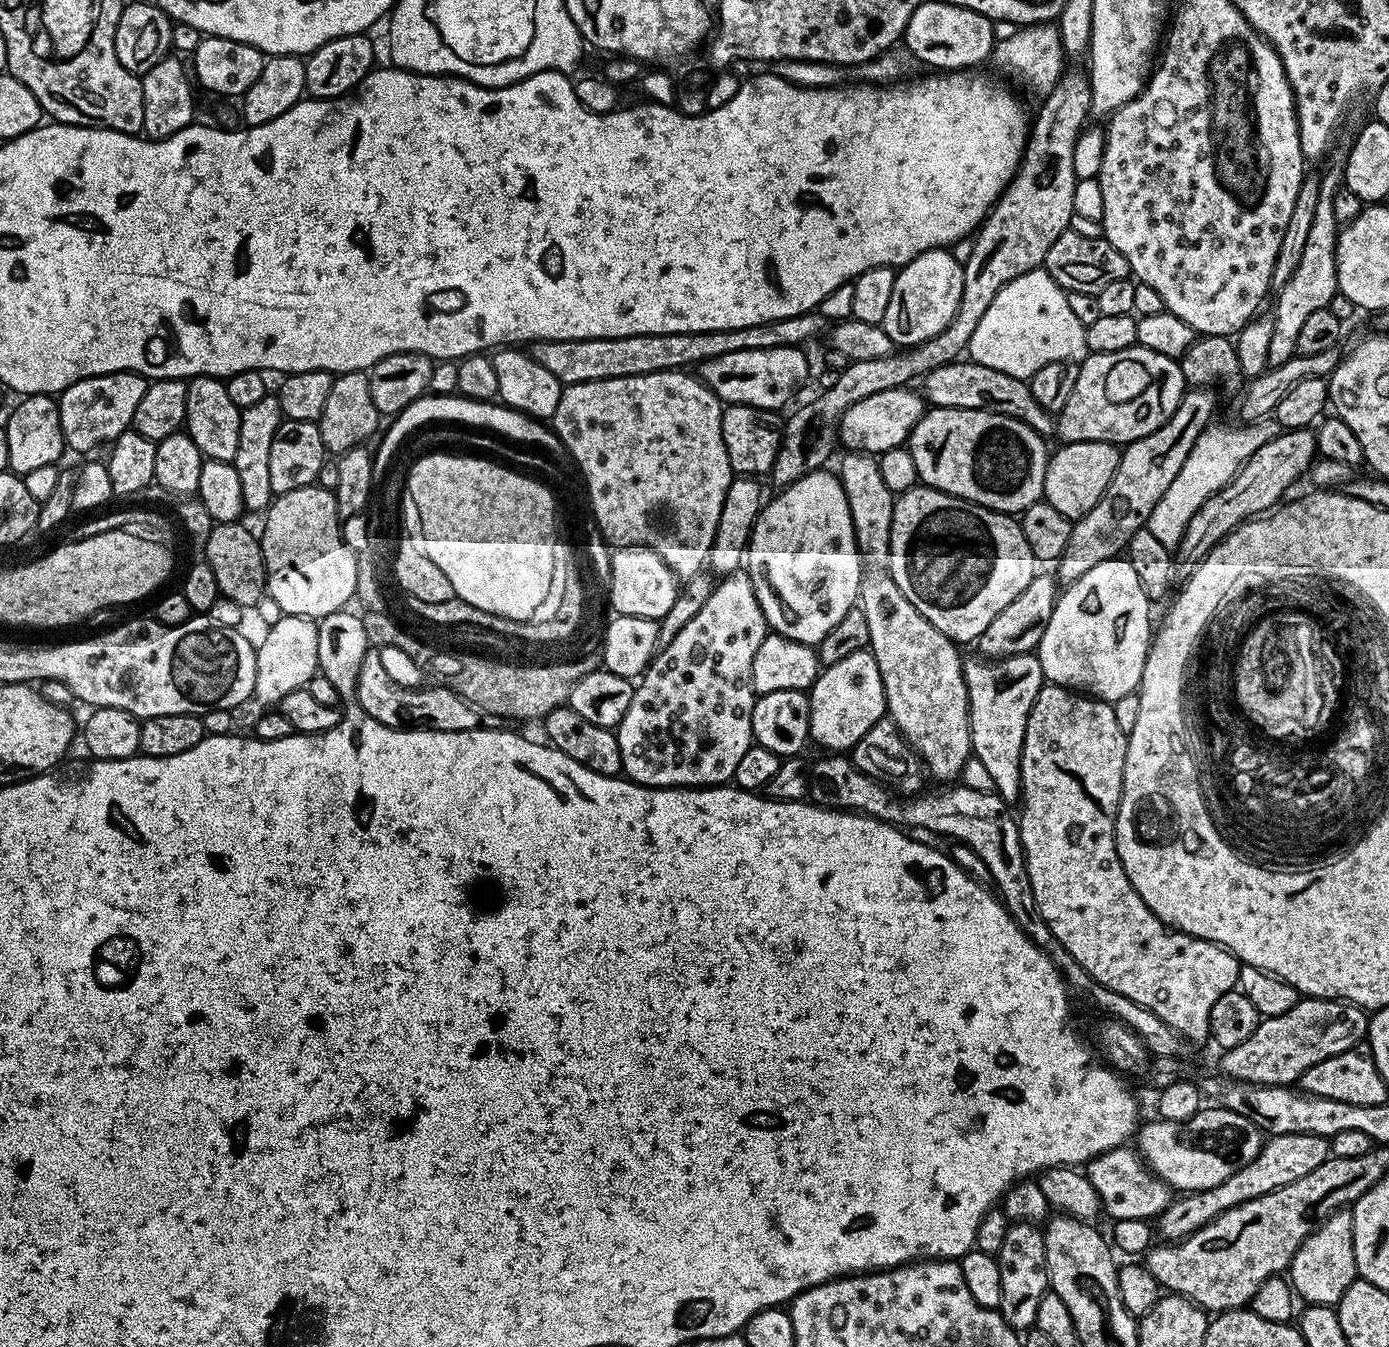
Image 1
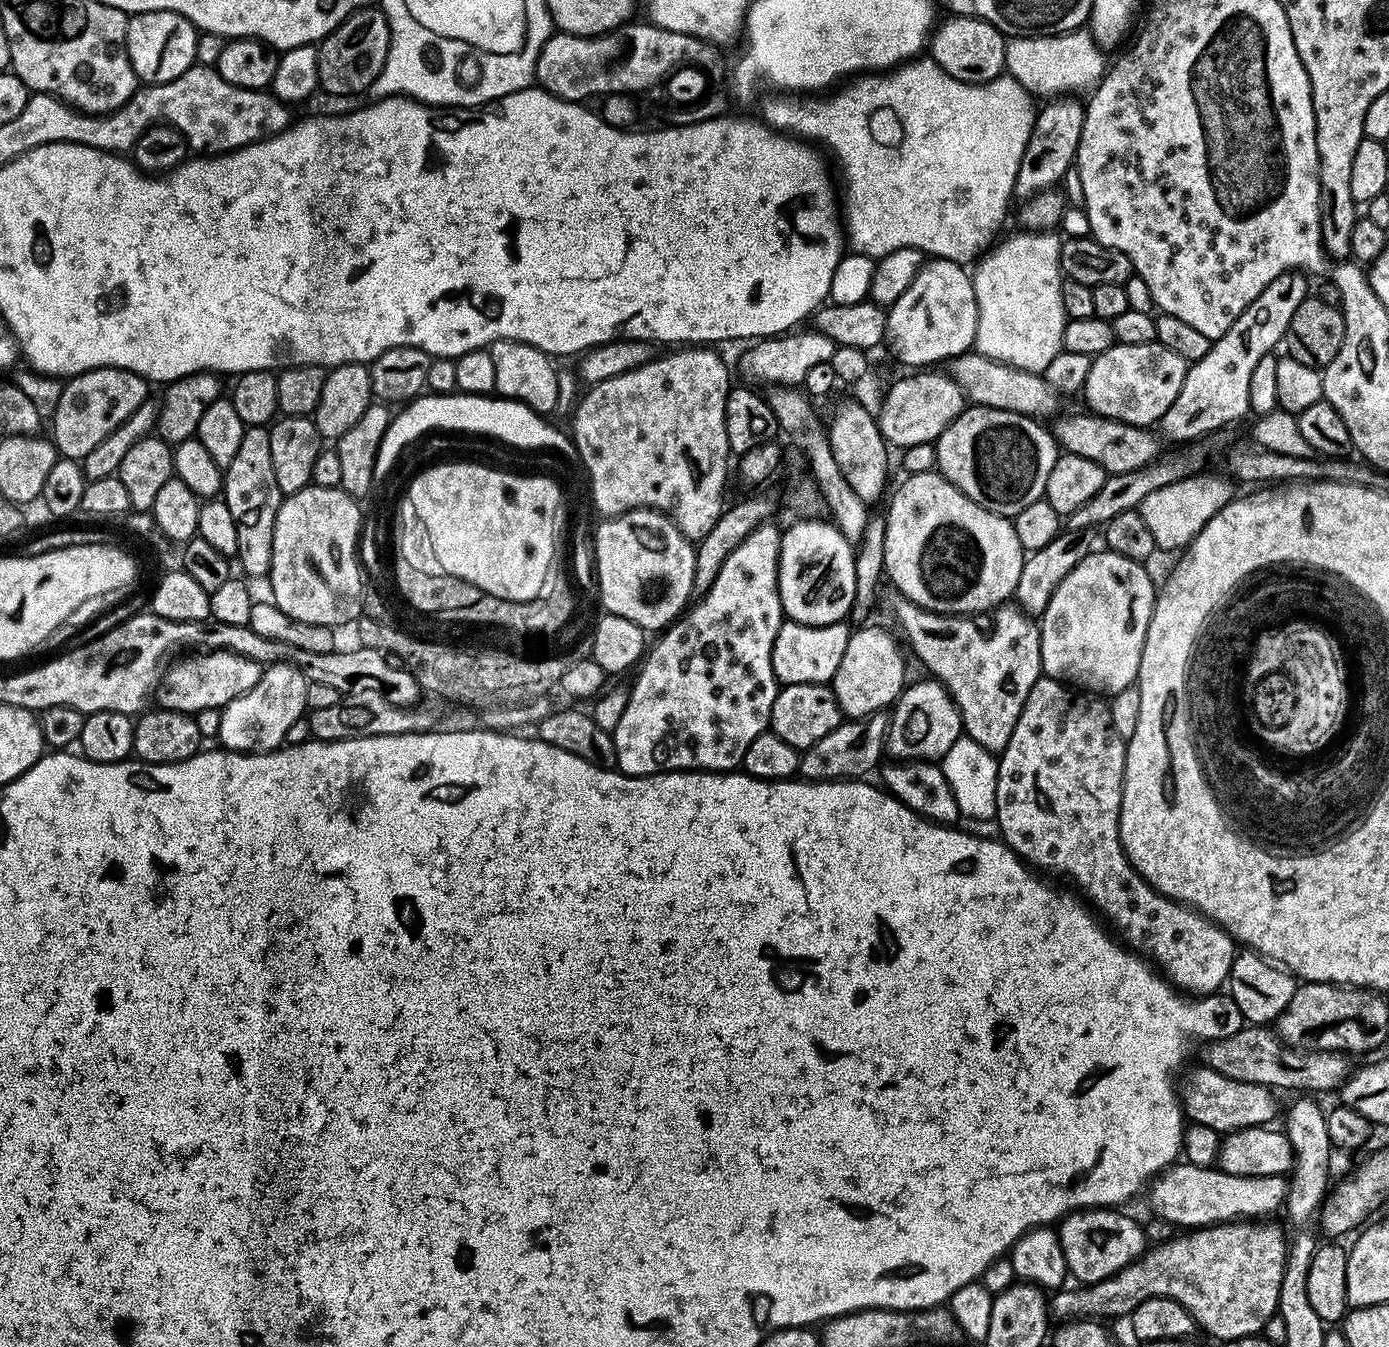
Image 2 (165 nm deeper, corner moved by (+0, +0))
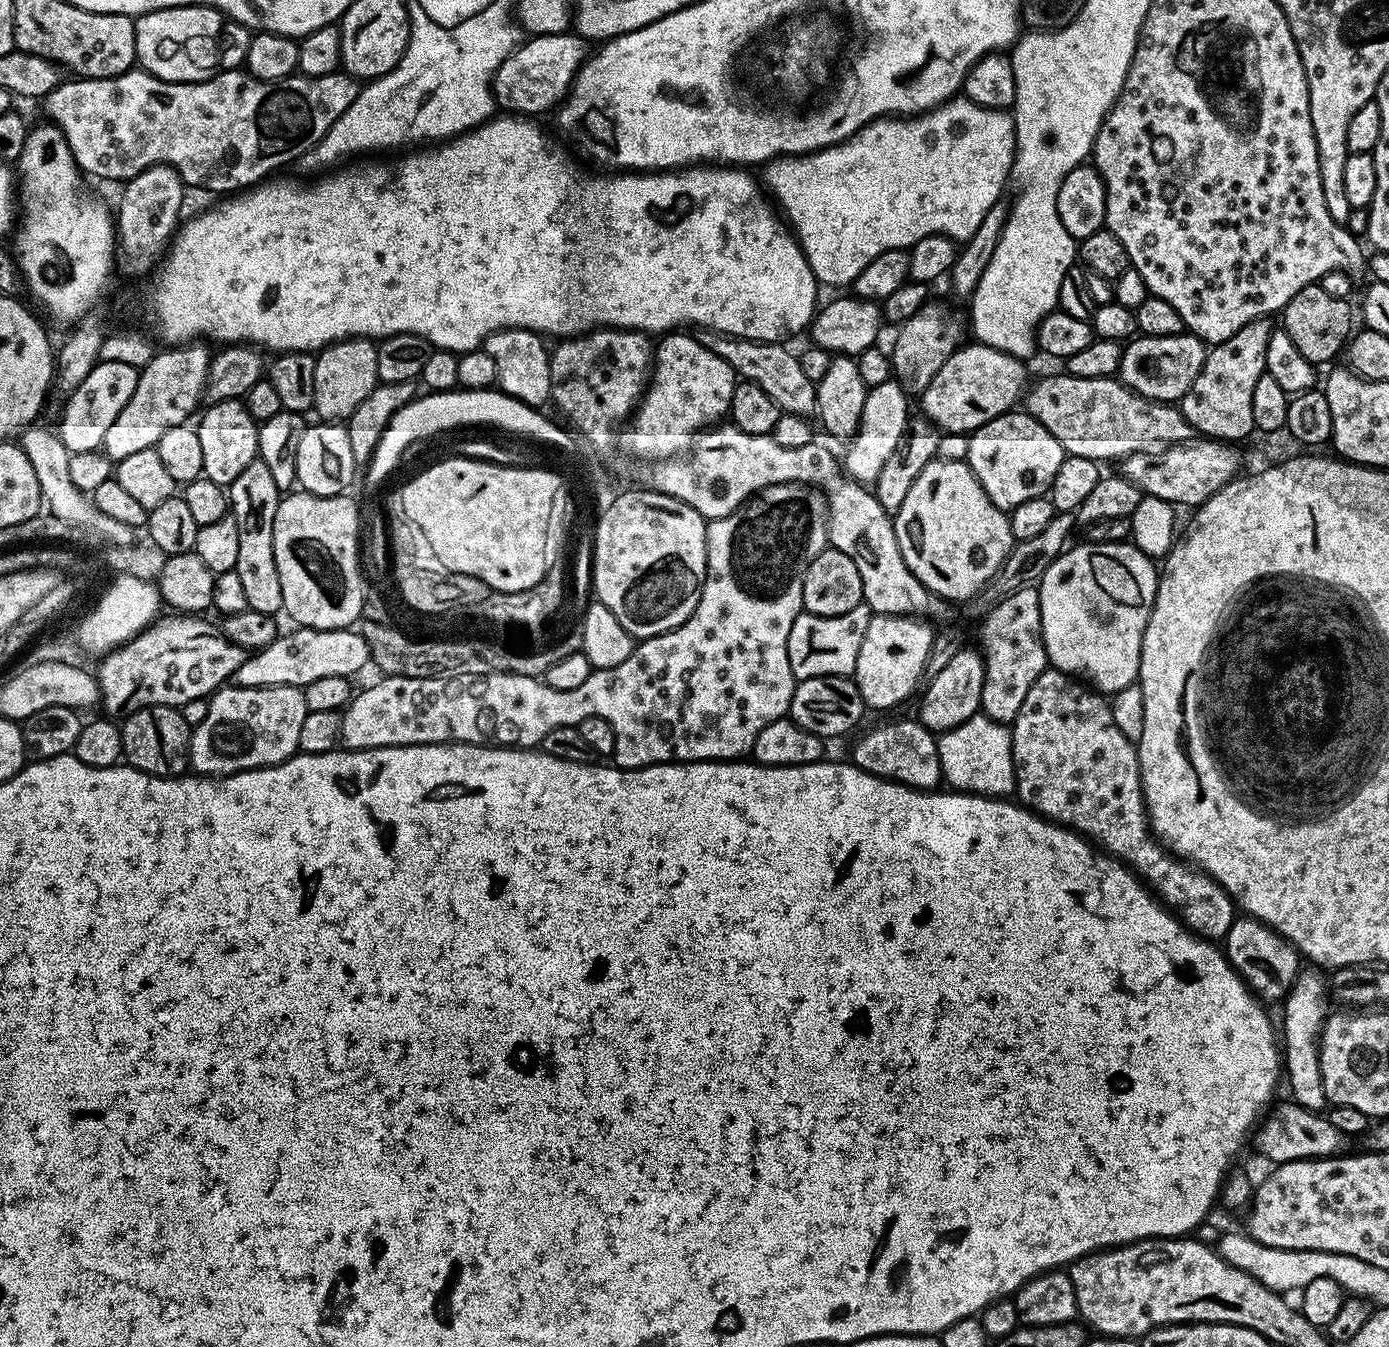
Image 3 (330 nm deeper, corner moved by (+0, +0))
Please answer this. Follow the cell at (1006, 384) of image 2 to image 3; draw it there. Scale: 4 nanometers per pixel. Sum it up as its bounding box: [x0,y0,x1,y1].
[1022,374,1194,462]

